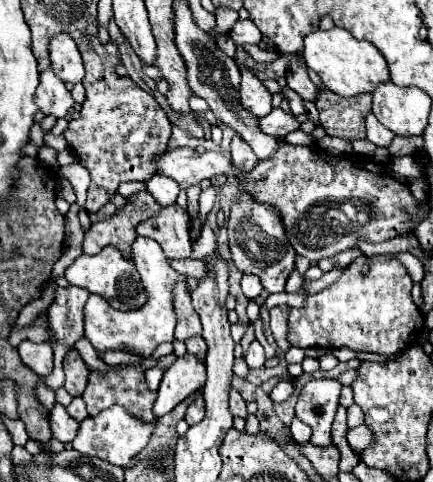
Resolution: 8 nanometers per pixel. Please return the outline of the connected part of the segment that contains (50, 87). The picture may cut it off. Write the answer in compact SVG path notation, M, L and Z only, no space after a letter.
M52 69L40 75L40 85L36 89L34 101L44 115L52 117L66 117L74 105L70 91L66 91L64 83L56 79L56 75L52 75Z

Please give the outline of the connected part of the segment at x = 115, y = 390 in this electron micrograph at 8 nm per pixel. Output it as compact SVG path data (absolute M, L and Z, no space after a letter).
M116 365L116 367L110 367L106 373L92 371L88 377L88 387L86 387L82 399L86 401L86 409L88 409L90 417L98 415L100 411L104 411L112 405L120 405L142 423L154 423L158 419L152 413L152 405L156 401L156 391L148 389L142 365Z

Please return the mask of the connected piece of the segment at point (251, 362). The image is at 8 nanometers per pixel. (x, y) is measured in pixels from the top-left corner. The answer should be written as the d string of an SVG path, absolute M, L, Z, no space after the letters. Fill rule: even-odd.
M254 341L254 343L248 347L248 351L246 351L246 355L244 355L244 361L246 361L246 365L248 365L250 369L258 369L258 367L264 365L266 357L264 357L264 349L262 349L262 345L260 345L258 341Z

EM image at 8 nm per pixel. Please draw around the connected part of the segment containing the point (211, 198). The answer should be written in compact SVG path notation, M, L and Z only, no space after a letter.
M208 187L200 193L200 219L204 221L206 215L210 213L210 209L214 207L214 201L216 201L216 189L214 187Z

